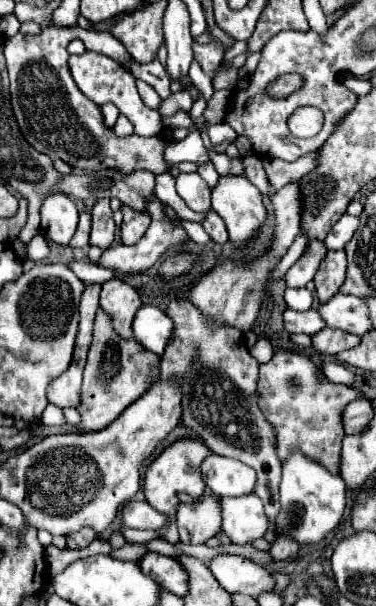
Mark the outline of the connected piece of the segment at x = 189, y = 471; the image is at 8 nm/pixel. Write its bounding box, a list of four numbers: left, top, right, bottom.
[144,439,210,544]

